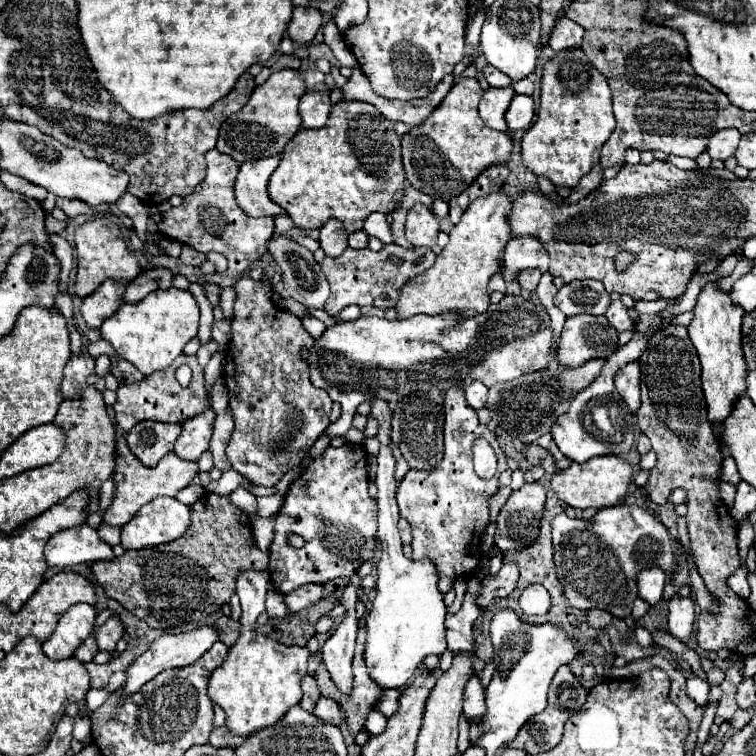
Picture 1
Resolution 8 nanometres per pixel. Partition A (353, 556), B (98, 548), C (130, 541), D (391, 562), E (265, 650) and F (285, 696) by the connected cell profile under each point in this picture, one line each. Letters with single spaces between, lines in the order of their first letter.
A
B
C
D
E F

